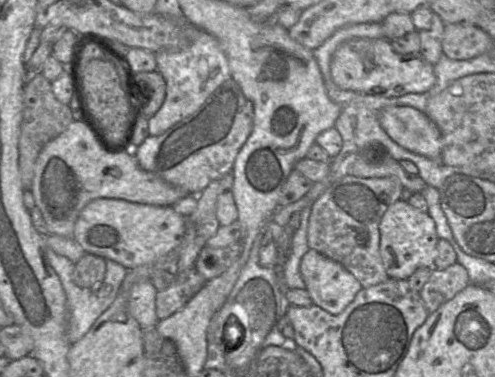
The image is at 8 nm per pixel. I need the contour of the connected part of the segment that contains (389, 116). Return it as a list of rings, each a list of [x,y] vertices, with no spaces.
[[[390,106],[379,112],[378,120],[403,148],[430,159],[441,158],[441,133],[426,113],[410,106]]]

